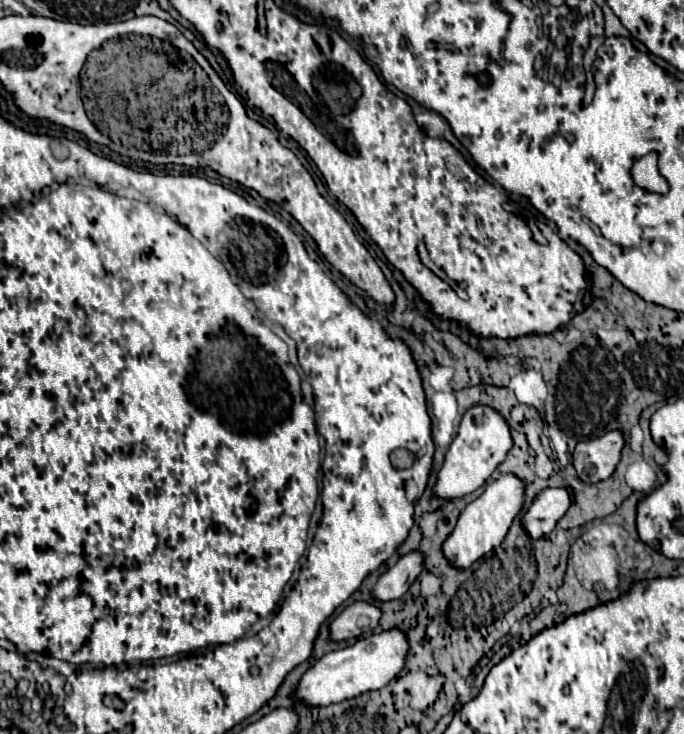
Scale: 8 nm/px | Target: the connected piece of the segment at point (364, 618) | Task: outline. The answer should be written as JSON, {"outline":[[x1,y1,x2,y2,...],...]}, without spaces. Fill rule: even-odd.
{"outline":[[355,601,331,621,329,639,347,641,371,633,379,627,379,619,381,619,381,611,377,607,365,601]]}

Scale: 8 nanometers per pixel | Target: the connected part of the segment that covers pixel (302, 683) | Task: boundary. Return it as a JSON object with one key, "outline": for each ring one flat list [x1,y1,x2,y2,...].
{"outline":[[399,629,359,639,355,645,331,651,323,655,315,665,311,665,299,679,293,697,305,703,307,707,327,707,333,703,341,703,345,699,353,699,361,693,381,689,405,667,407,649,407,639]]}

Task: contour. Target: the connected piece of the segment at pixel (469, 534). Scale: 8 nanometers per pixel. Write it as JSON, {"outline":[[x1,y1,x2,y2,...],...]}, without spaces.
{"outline":[[501,475,487,489,471,501,459,515,455,529,443,541,443,555,455,569,469,569,477,559,495,549,507,535,515,515,523,507,523,483,515,475]]}

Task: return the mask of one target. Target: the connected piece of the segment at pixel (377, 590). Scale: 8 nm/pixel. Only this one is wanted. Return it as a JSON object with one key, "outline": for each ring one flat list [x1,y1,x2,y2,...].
{"outline":[[413,551,405,557,401,557,391,569,387,569,383,575,379,575,377,583,373,585,371,593,377,601,393,601,399,599,411,583,417,579,417,575,423,569,423,555]]}

